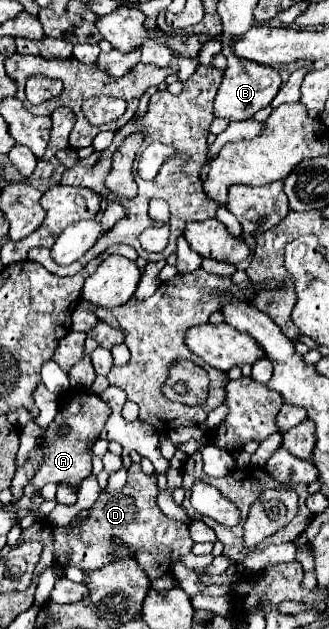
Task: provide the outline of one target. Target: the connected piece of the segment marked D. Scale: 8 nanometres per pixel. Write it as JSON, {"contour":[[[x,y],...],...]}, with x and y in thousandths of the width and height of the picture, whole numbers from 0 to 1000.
{"contour":[[[398,738],[392,760],[362,782],[307,782],[295,798],[271,808],[271,820],[222,836],[161,836],[161,868],[173,893],[185,900],[228,900],[240,906],[289,906],[331,893],[337,862],[356,859],[410,881],[429,906],[441,906],[453,925],[520,913],[520,900],[581,881],[587,859],[574,836],[508,824],[477,804],[477,754],[441,754],[422,738]]]}

